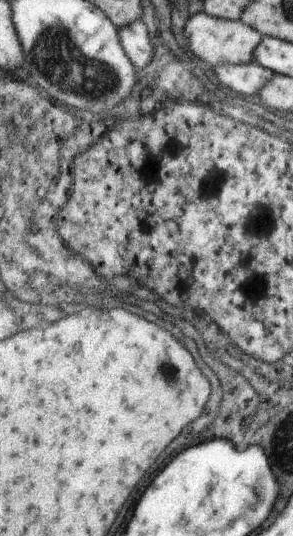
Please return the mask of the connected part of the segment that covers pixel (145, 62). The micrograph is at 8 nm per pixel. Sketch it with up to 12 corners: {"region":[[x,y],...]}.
{"region":[[132,22],[118,36],[132,64],[142,70],[152,62],[146,25]]}

